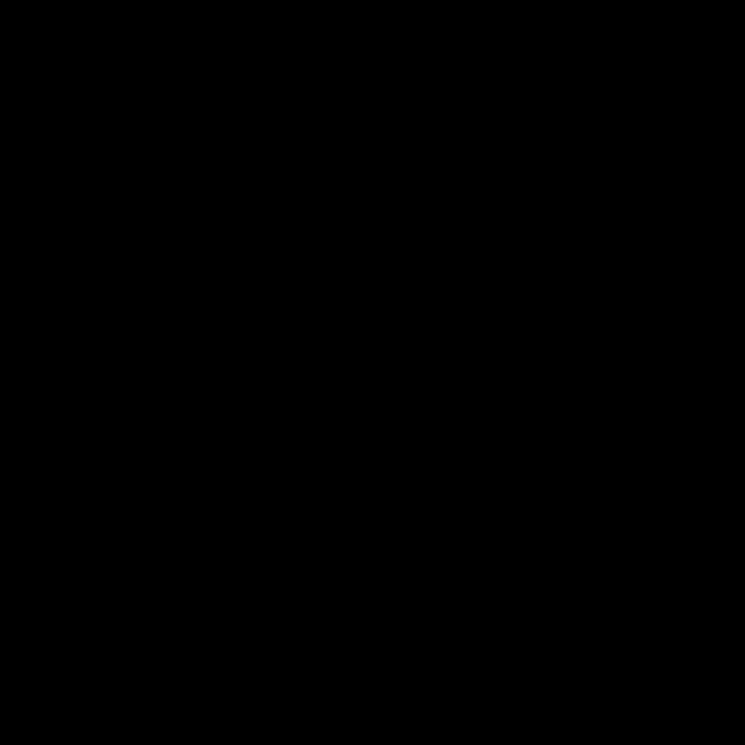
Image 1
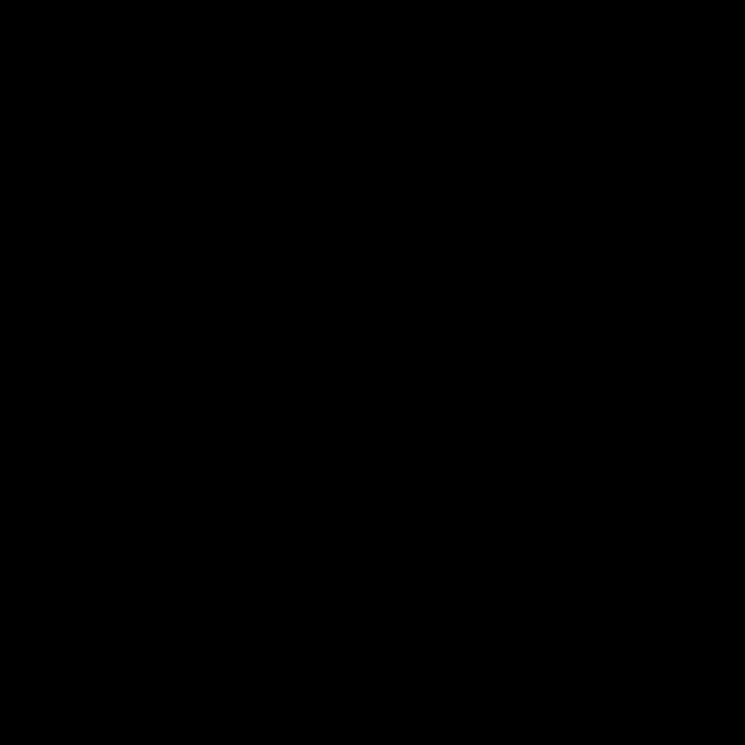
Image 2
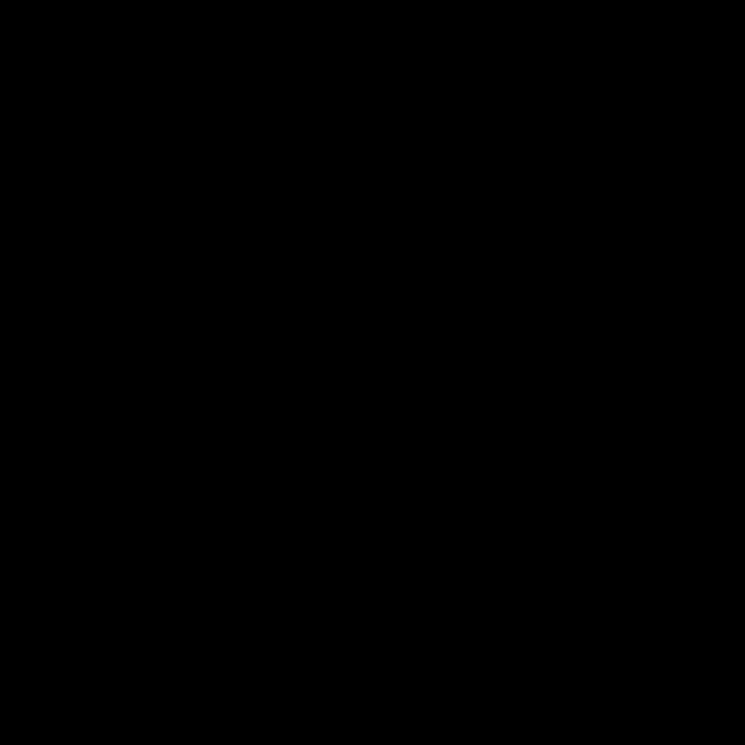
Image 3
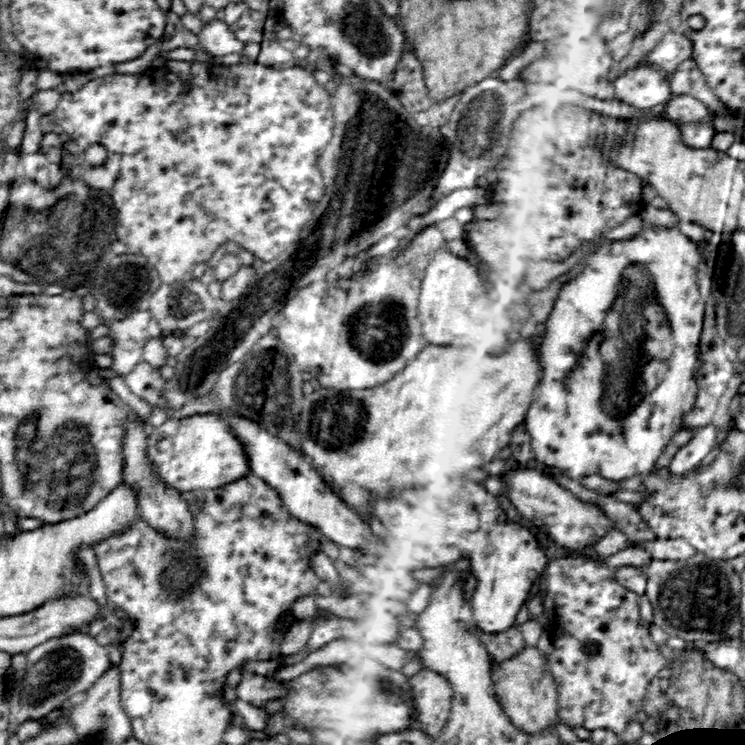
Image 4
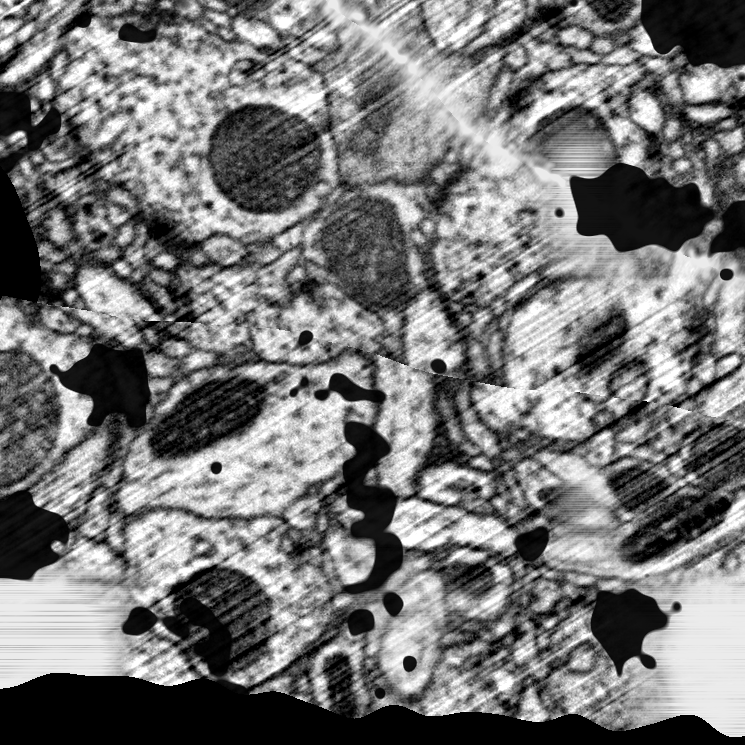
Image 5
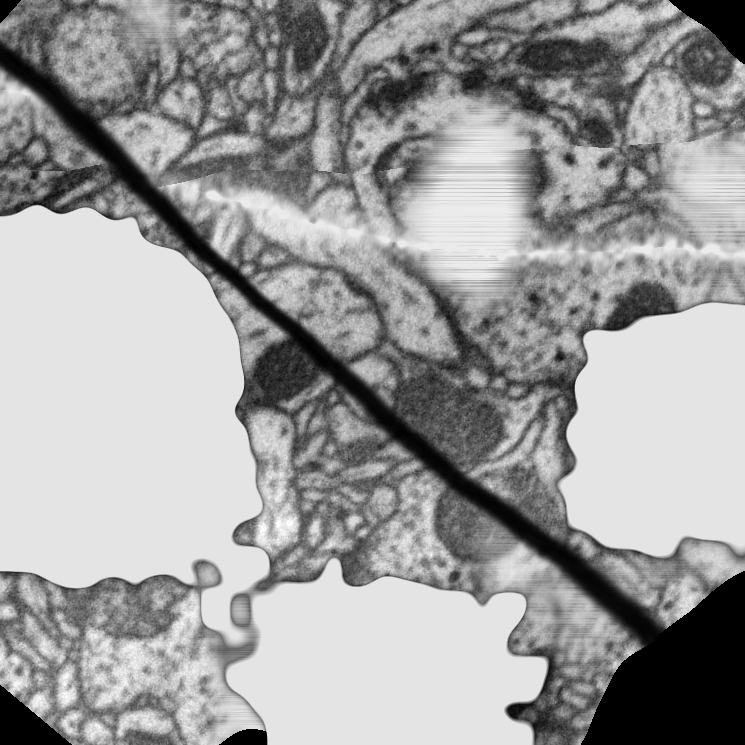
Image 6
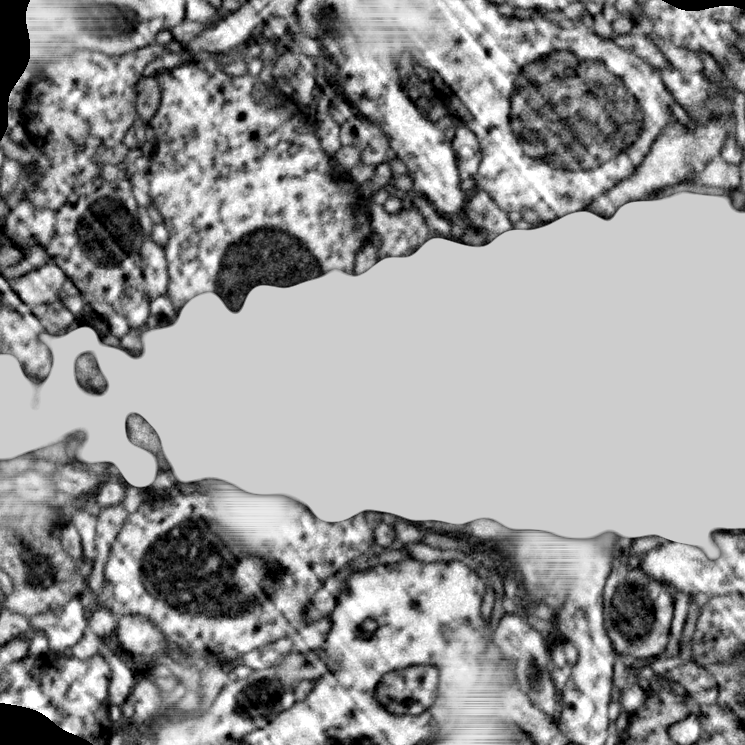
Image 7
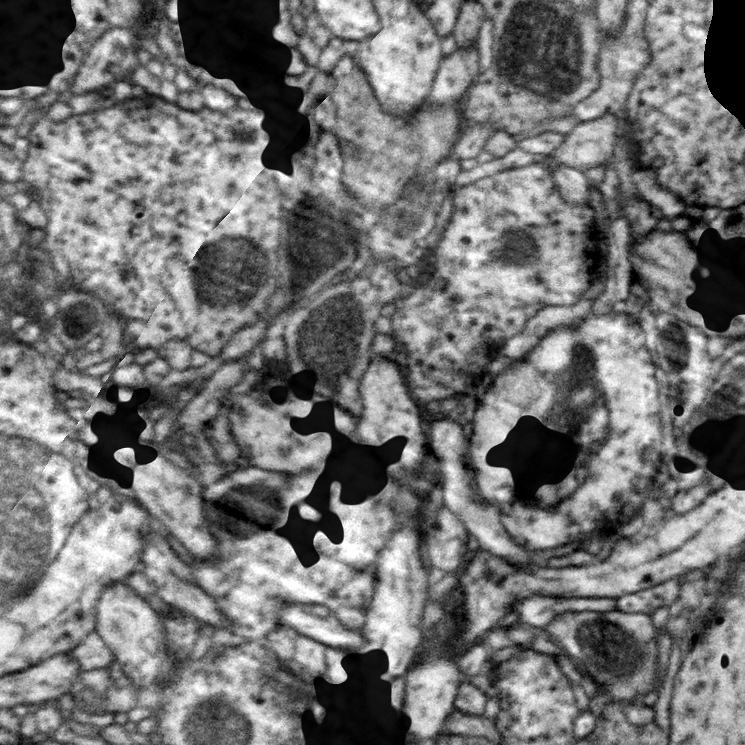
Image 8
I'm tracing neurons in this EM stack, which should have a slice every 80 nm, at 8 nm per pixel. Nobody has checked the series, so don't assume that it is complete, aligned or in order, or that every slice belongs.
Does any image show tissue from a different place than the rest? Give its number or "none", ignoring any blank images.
none

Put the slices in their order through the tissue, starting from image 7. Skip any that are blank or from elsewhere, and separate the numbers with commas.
7, 5, 6, 8, 4

